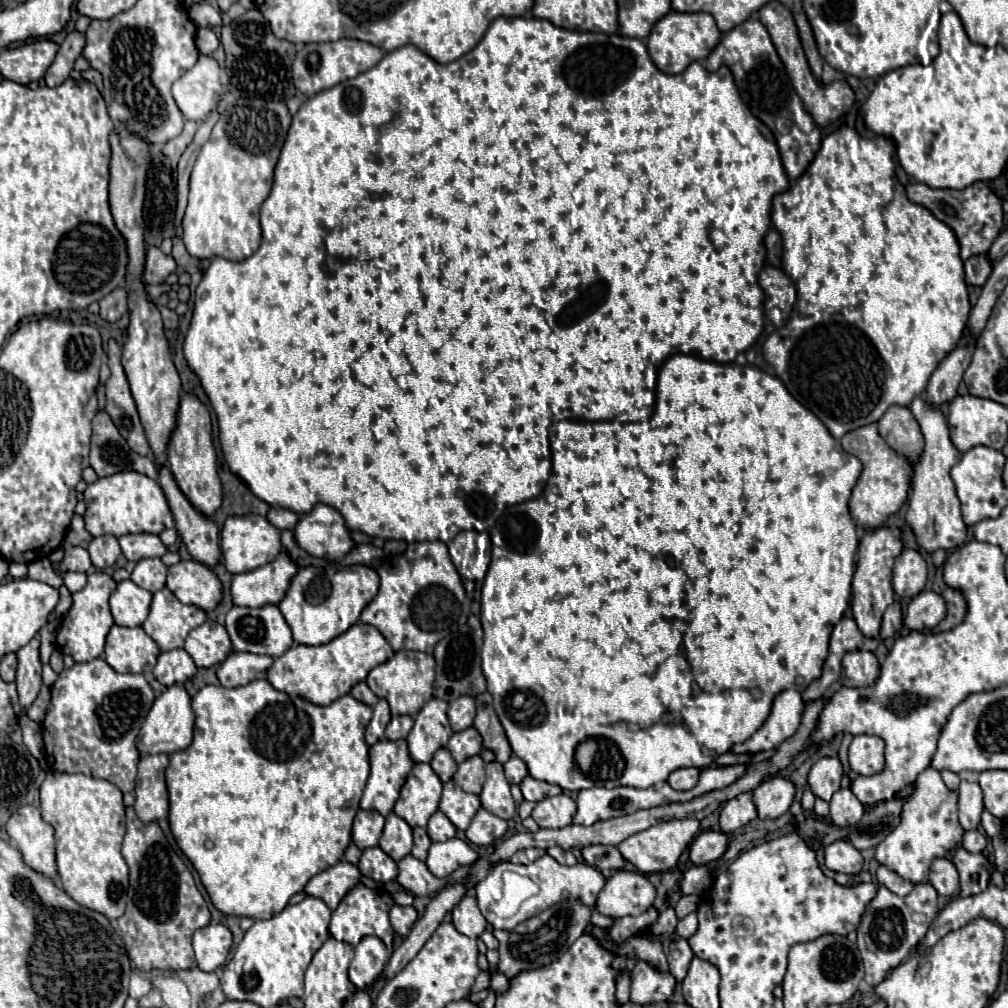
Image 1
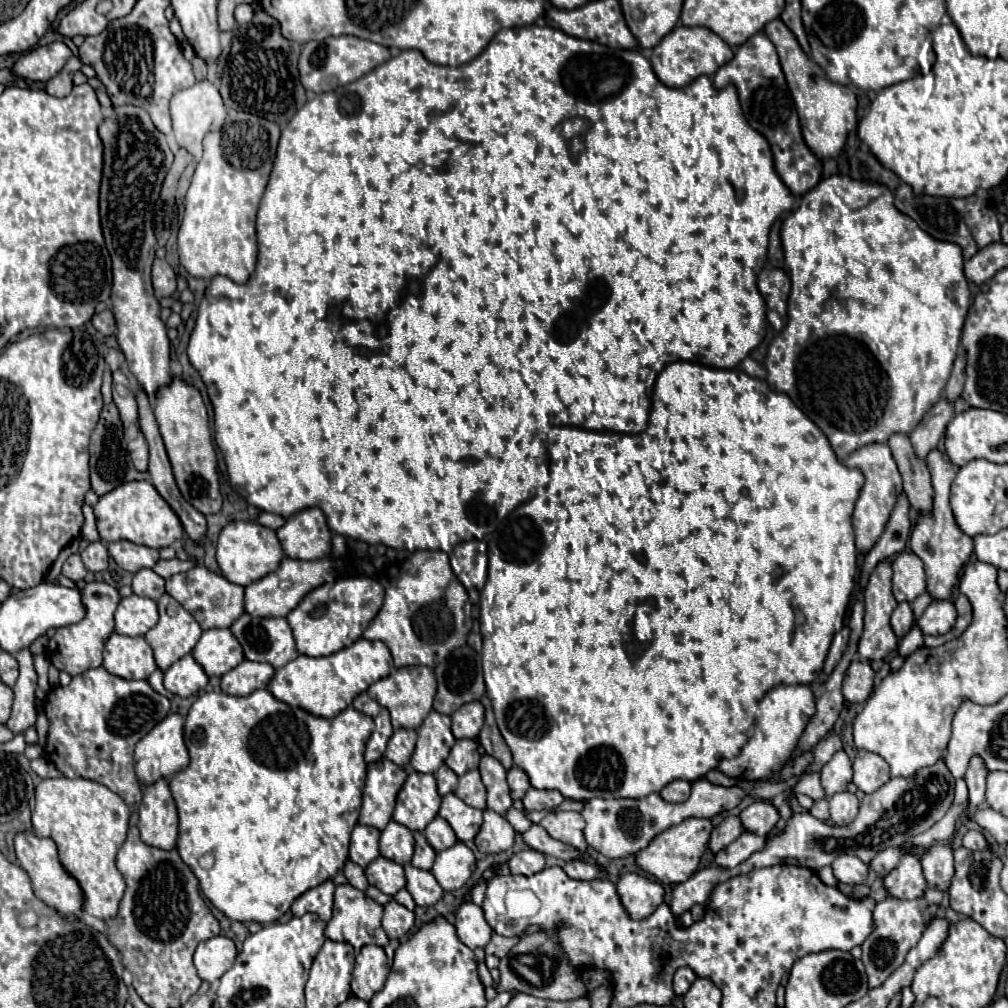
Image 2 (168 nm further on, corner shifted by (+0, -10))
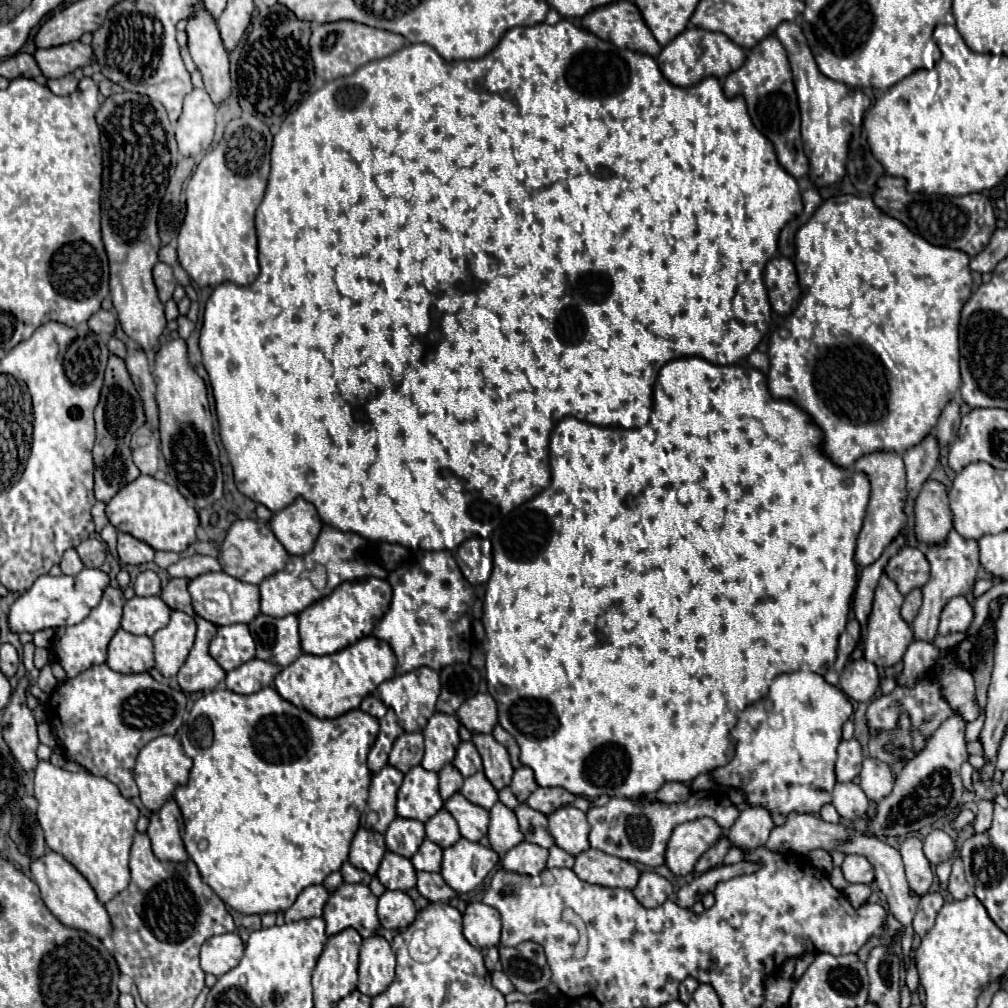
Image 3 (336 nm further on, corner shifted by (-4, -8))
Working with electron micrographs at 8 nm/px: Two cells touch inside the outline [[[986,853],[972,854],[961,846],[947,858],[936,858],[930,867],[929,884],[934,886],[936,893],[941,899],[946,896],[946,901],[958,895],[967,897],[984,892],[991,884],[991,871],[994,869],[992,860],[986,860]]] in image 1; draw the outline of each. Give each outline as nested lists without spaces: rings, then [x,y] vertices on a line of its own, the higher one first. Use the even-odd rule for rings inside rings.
[[[961,846],[950,857],[960,879],[960,895],[967,897],[984,892],[991,884],[992,860],[986,860],[986,853],[972,854]]]
[[[950,856],[947,858],[936,858],[932,862],[929,884],[934,886],[936,893],[941,899],[946,896],[946,901],[960,895],[959,874]]]

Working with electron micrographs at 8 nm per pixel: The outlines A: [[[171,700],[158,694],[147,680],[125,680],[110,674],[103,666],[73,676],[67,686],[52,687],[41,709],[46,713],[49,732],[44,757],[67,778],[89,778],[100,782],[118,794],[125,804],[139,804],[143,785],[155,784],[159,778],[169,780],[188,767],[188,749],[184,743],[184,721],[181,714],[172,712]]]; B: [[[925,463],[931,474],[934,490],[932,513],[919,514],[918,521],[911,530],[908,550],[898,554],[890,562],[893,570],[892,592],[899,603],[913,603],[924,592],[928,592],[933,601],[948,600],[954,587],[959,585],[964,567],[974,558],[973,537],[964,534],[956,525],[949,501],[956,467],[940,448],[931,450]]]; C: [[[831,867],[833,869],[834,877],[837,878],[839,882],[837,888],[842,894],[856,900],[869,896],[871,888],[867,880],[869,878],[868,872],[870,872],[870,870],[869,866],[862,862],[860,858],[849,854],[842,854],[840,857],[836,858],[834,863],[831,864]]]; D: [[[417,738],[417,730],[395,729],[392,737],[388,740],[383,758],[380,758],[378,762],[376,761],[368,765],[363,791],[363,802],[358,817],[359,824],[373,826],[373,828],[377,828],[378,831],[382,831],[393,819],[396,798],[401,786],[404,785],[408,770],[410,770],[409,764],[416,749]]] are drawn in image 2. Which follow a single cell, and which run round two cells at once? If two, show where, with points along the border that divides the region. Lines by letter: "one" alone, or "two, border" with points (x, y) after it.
A: two, border (171, 712), (156, 723), (134, 746), (132, 755), (133, 772), (142, 785)
B: two, border (908, 550), (923, 564), (926, 577), (926, 591)
C: two, border (839, 883), (853, 884), (867, 884)
D: two, border (383, 757), (385, 756), (390, 761), (407, 770)

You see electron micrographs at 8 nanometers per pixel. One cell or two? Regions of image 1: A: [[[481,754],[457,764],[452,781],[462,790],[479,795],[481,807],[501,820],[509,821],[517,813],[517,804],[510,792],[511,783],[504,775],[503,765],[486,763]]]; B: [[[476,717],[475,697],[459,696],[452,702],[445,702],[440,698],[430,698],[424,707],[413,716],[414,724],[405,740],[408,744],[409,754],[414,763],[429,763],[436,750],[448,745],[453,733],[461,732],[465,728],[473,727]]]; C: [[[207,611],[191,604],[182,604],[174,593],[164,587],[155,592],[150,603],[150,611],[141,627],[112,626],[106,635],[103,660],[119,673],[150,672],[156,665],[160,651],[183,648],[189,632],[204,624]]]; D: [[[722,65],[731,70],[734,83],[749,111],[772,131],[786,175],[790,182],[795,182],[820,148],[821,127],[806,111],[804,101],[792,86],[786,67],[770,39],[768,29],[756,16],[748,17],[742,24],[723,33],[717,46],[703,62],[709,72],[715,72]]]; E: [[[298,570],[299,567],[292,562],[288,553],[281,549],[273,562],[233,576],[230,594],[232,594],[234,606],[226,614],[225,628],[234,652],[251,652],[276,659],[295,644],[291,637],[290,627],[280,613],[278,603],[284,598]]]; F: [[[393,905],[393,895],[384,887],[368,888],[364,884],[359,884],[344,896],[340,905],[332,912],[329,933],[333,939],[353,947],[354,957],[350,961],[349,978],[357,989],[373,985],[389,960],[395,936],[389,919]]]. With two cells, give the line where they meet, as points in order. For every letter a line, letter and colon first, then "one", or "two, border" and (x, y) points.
A: two, border (486, 763), (484, 781), (479, 794)
B: two, border (449, 703), (446, 715), (453, 732)
C: two, border (141, 627), (151, 639), (160, 650)
D: one
E: two, border (277, 605), (267, 604), (259, 607), (234, 606)
F: two, border (353, 947), (366, 935), (375, 935), (389, 950)

